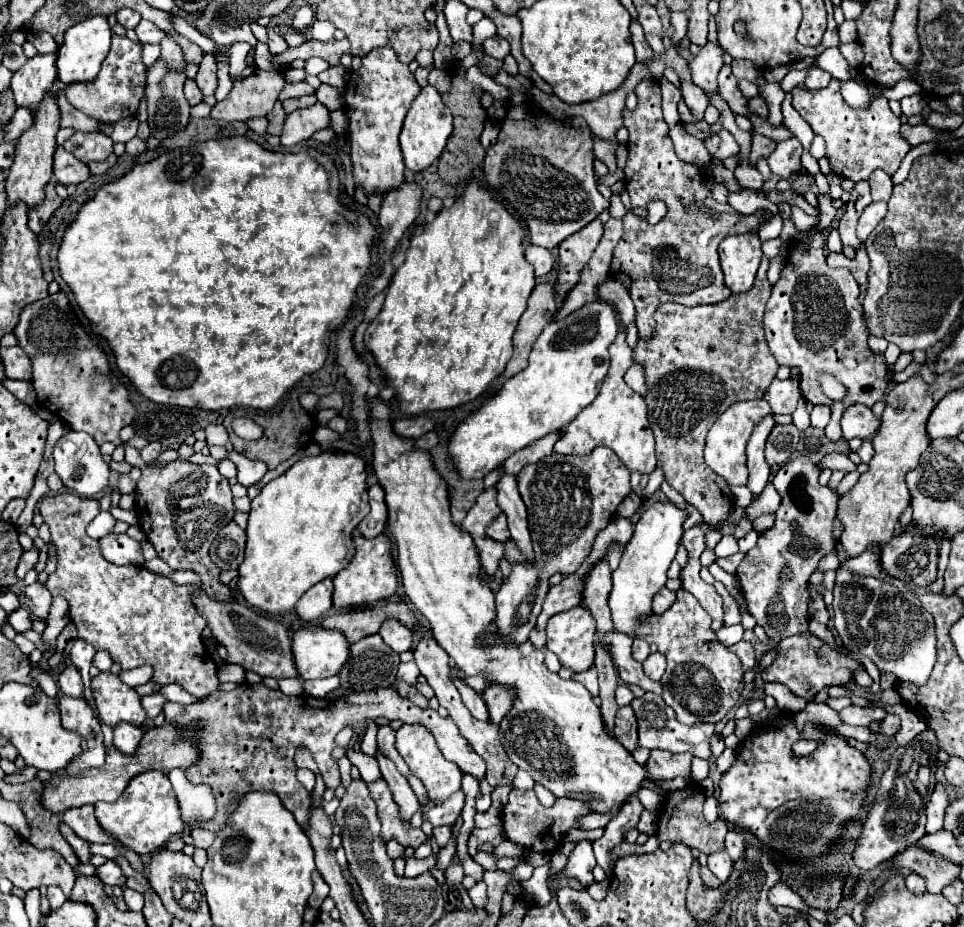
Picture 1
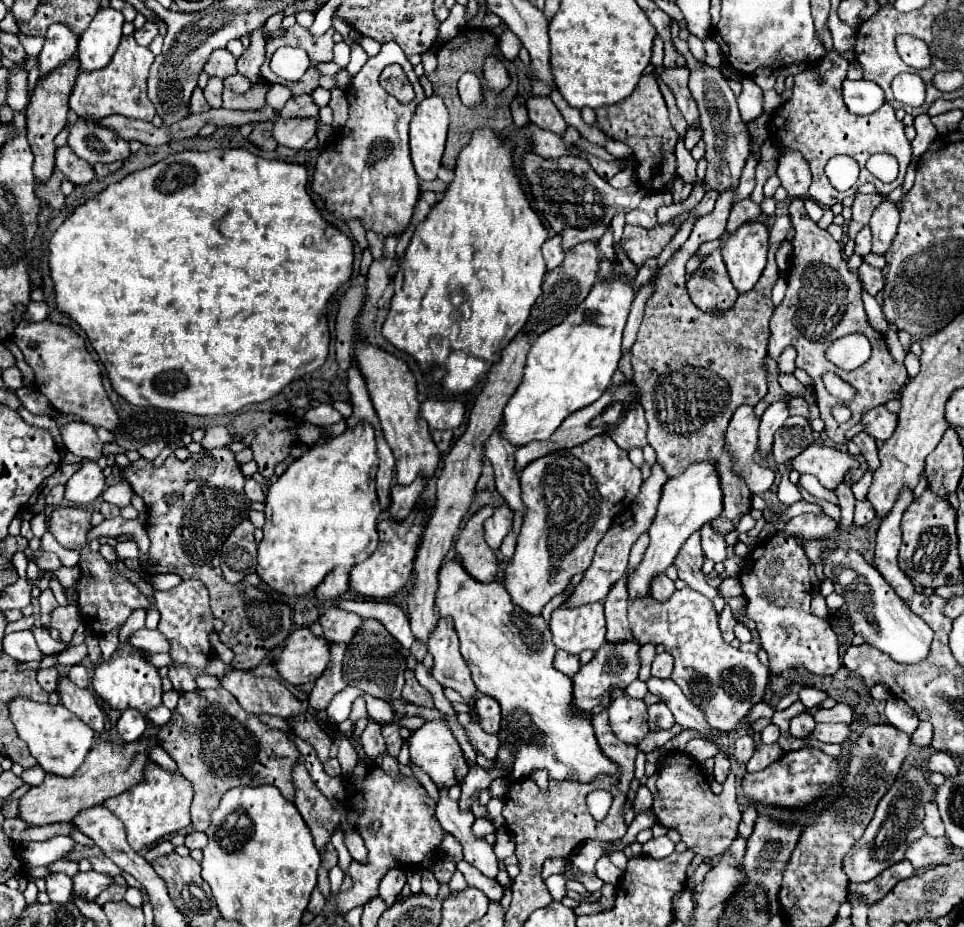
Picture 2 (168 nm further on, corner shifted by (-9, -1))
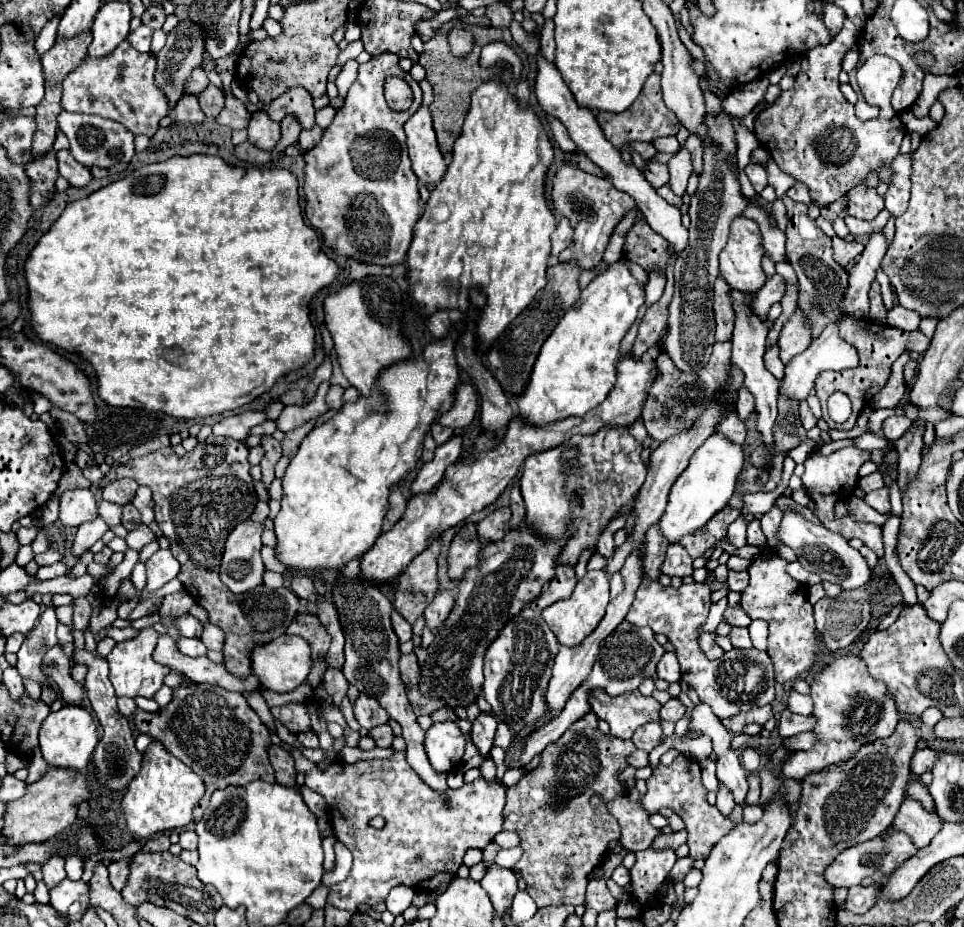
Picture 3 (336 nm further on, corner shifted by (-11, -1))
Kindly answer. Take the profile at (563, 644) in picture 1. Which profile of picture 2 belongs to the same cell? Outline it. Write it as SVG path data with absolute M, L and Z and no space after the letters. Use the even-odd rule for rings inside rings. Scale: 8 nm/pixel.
M602 603L580 605L568 609L560 605L550 619L552 641L558 649L578 655L586 649L598 651L606 641L606 623Z

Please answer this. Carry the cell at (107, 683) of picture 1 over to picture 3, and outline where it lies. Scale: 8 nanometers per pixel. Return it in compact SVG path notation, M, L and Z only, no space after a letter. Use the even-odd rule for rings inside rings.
M144 627L138 631L138 635L134 639L116 643L114 649L110 651L110 655L106 657L108 665L110 665L110 683L116 689L118 697L152 697L162 685L164 685L164 677L170 673L170 669L166 669L166 665L160 665L152 659L152 651L156 647L158 641L158 633L154 627Z

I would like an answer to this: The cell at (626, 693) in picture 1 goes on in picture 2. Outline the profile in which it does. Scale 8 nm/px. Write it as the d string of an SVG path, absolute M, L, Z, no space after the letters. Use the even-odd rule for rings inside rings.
M640 679L632 681L632 683L626 687L626 695L634 697L634 699L642 699L646 693L648 693L648 689L646 689L646 683L644 683L644 681L640 681Z

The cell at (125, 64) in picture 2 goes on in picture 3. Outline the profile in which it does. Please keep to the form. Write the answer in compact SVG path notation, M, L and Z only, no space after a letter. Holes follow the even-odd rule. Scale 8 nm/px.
M128 41L120 43L106 57L86 57L62 81L62 107L72 113L92 113L104 119L122 123L134 135L152 137L158 121L168 115L170 105L166 95L154 81L156 57L152 53L138 53Z

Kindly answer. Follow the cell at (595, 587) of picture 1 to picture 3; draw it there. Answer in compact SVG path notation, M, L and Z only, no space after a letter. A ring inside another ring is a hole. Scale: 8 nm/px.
M586 713L558 741L546 745L536 769L528 771L514 787L508 787L504 829L520 835L524 851L512 871L526 881L528 893L538 907L584 903L588 873L602 865L608 843L616 841L620 833L614 817L606 813L604 801L620 793L618 775L628 767L626 757L634 749L632 741L604 735L598 729L598 717ZM594 795L602 799L598 809L590 805Z

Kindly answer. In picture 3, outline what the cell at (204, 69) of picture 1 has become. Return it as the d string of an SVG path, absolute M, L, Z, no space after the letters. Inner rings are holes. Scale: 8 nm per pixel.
M208 85L198 95L198 101L200 101L200 109L208 119L216 119L224 109L224 95L222 95L222 89L218 89L216 85Z

